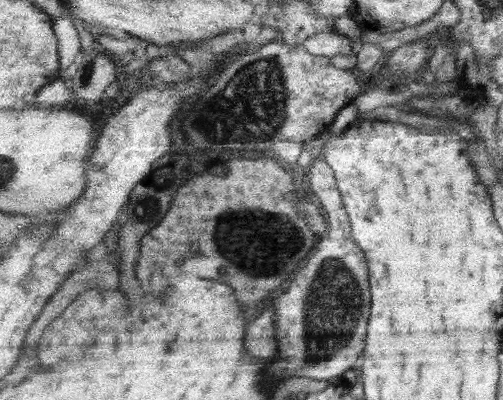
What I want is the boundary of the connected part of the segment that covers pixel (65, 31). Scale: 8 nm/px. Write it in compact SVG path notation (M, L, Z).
M57 18L54 20L54 27L60 40L60 77L62 77L62 74L75 63L75 59L80 59L84 54L83 39L81 39L81 33L79 33L79 29L75 27L72 18Z

